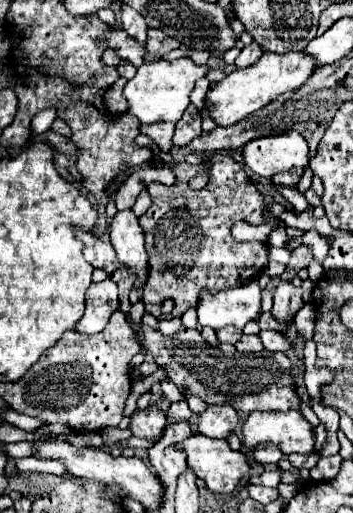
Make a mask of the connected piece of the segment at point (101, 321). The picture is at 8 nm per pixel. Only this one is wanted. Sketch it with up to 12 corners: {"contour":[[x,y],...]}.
{"contour":[[93,282],[77,332],[101,332],[119,308],[117,284]]}

